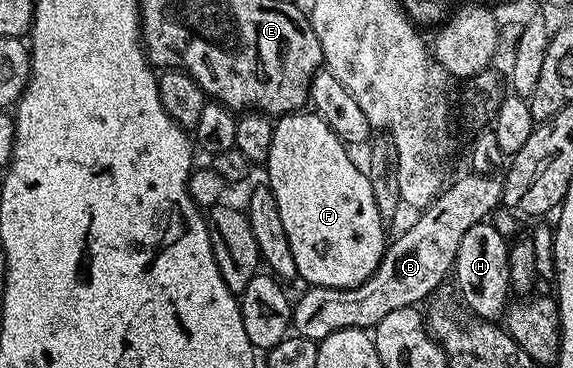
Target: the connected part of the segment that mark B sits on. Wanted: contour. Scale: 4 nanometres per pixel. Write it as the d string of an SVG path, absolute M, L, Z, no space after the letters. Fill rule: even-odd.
M469 174L460 176L454 184L451 182L419 214L422 216L395 243L393 240L387 246L376 273L368 281L344 289L307 286L292 307L293 330L305 338L320 341L340 329L372 329L396 309L418 307L421 299L428 298L453 272L460 237L472 225L489 220L501 204L501 178L493 174Z

